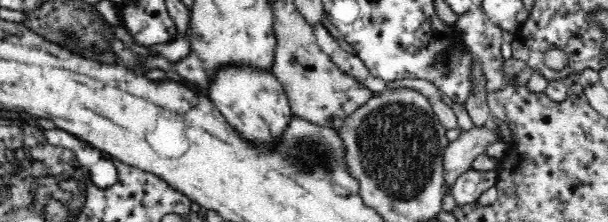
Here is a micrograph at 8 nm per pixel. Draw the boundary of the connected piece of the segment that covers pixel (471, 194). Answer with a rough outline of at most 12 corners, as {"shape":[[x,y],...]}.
{"shape":[[472,168],[454,181],[459,205],[478,201],[496,186],[495,172]]}

